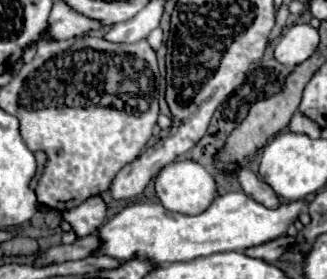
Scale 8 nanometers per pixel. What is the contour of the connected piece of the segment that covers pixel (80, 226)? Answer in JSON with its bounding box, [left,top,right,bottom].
[62,195,106,237]

